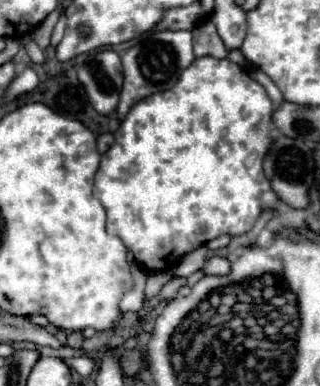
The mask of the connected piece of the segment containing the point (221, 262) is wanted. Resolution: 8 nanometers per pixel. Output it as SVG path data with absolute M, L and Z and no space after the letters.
M213 256L205 268L203 268L205 274L217 274L217 276L223 276L223 274L229 274L231 272L231 262L227 258L219 258L219 256Z

